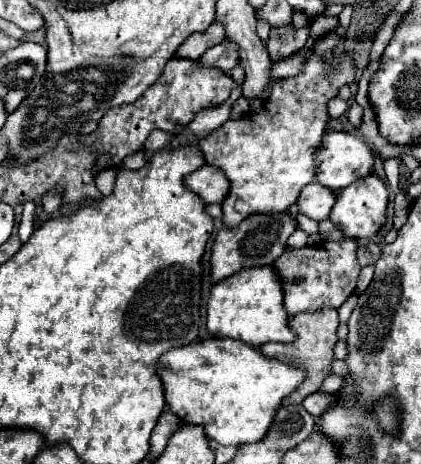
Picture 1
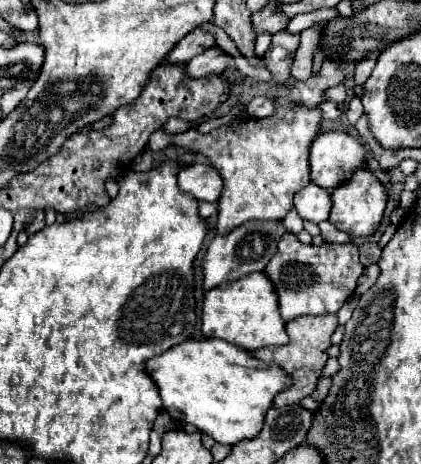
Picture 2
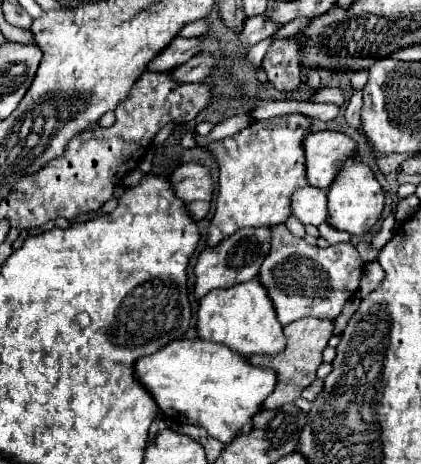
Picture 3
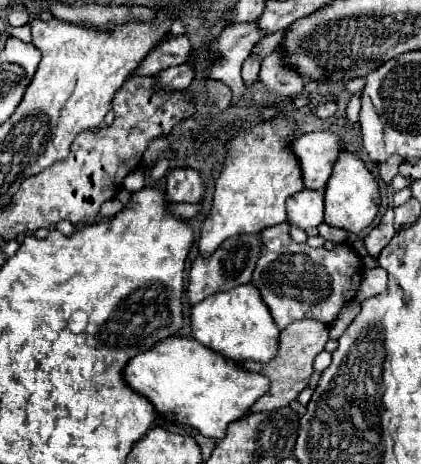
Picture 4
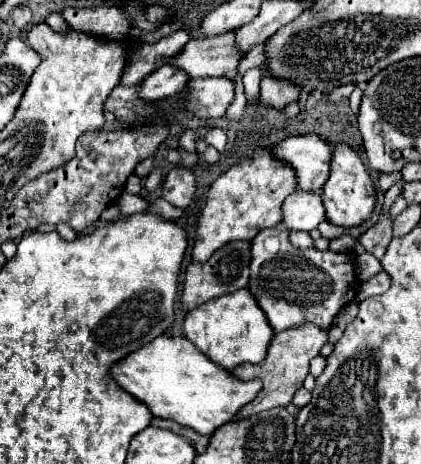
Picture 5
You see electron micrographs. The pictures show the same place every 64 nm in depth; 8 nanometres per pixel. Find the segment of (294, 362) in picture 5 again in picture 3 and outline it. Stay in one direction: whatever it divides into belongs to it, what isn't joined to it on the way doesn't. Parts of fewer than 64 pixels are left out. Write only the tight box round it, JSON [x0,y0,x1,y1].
[248,318,334,410]

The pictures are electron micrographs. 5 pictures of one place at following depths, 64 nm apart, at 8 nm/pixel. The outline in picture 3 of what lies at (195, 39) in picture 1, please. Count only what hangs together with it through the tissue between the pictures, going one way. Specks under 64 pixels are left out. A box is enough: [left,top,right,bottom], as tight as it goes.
[148,36,200,72]

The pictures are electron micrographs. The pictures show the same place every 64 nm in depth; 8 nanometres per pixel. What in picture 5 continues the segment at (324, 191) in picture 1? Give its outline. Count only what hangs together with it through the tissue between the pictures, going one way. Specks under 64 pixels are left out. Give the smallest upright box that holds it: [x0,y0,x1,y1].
[282,190,326,232]

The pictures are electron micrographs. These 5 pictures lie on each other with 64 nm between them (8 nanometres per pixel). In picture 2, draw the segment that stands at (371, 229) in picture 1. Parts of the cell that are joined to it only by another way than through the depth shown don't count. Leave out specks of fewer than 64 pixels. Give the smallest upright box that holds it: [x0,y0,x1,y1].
[330,168,386,236]

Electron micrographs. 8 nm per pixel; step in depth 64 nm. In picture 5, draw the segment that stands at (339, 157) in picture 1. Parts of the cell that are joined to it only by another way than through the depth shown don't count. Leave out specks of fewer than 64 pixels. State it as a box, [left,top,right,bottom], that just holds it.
[272,134,330,192]

